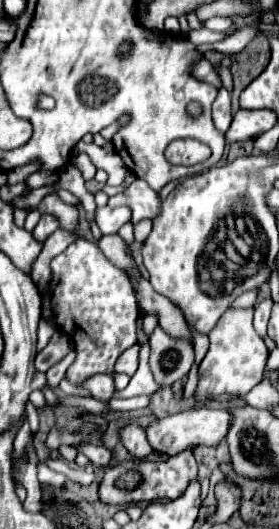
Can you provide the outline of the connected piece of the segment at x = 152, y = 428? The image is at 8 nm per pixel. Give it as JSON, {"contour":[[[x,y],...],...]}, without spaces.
{"contour":[[[191,409],[163,419],[153,419],[147,425],[147,437],[153,450],[167,454],[169,457],[189,449],[193,445],[217,445],[229,431],[231,415],[225,409]]]}

